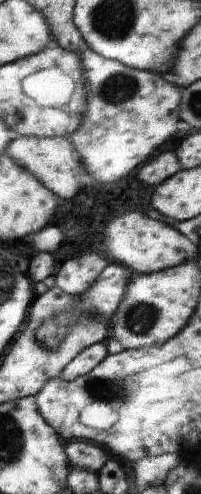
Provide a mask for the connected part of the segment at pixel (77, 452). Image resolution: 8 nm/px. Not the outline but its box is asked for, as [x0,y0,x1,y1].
[65,440,110,473]

